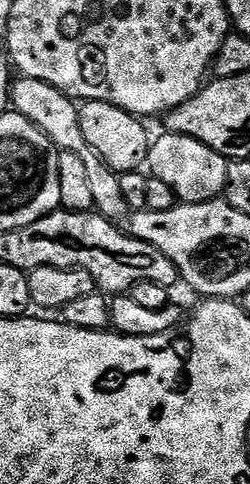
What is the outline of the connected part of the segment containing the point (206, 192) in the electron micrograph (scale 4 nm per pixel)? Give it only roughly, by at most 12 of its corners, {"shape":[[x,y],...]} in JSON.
{"shape":[[164,131],[147,151],[176,201],[227,191],[227,161],[197,138]]}

